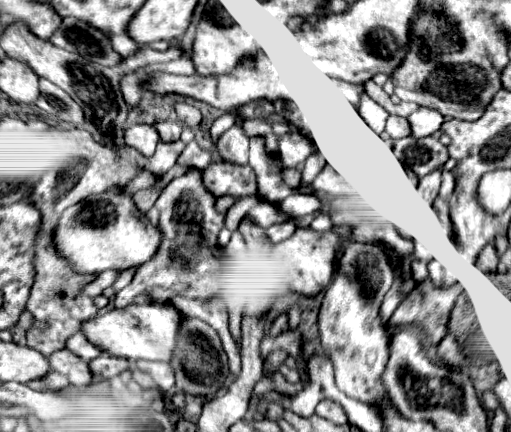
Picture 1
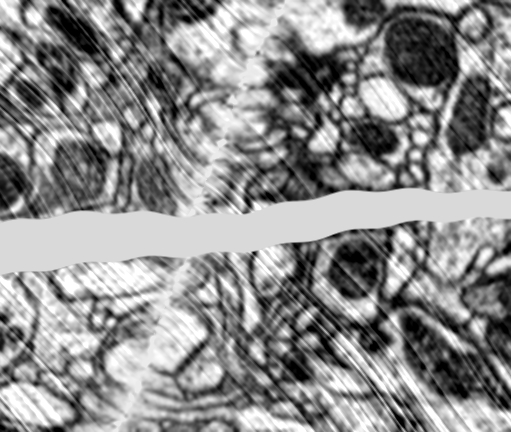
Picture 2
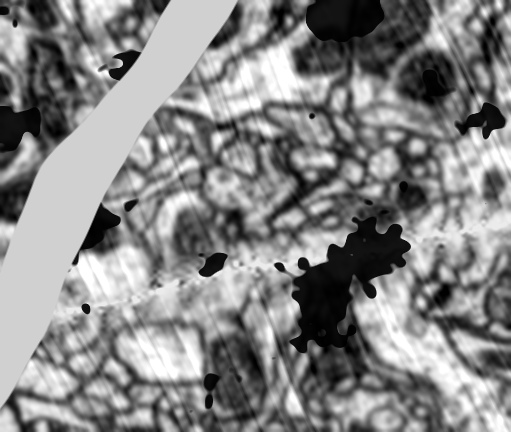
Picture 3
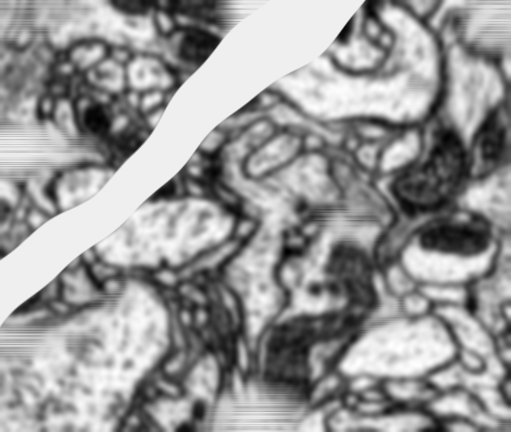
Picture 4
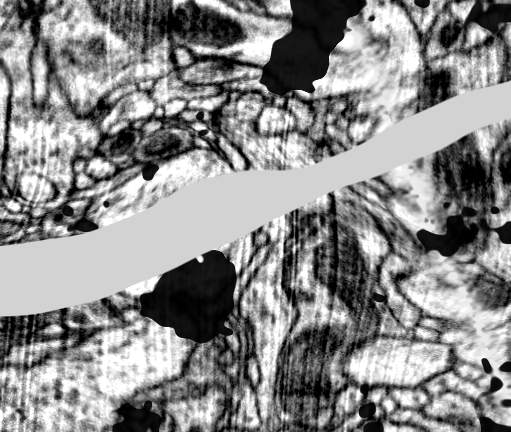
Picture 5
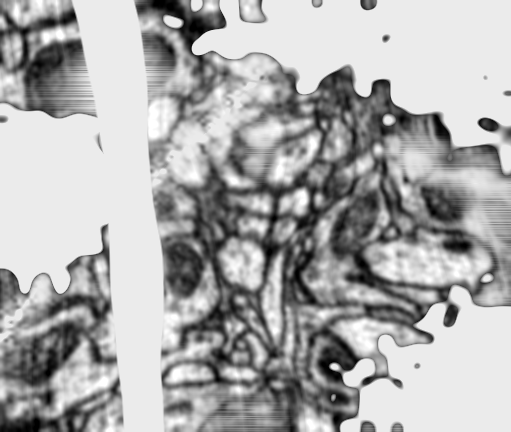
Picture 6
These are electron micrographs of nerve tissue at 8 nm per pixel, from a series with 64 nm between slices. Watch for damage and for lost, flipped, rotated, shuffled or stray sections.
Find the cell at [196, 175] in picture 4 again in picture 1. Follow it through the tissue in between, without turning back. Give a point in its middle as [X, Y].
[304, 204]

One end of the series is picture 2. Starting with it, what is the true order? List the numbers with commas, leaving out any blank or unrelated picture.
2, 6, 1, 3, 5, 4

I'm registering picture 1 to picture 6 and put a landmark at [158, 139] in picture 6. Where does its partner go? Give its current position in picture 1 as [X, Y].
[417, 134]

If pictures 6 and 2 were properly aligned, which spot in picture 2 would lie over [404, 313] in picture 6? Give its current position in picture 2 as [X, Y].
[122, 324]

